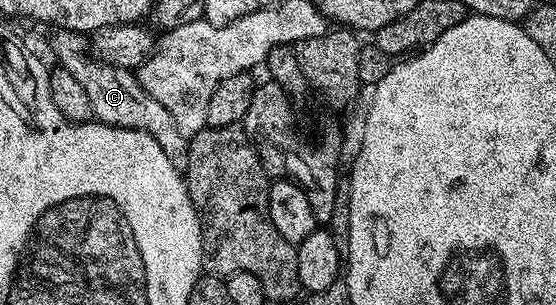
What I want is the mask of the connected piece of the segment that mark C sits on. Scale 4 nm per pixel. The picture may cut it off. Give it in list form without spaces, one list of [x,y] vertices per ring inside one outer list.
[[[55,30],[54,34],[54,55],[57,66],[68,69],[80,85],[84,85],[84,93],[88,93],[88,101],[92,105],[94,119],[100,123],[106,123],[109,127],[123,127],[124,129],[136,129],[148,133],[164,149],[168,161],[176,170],[185,172],[188,165],[188,149],[190,144],[187,136],[176,129],[176,121],[156,97],[152,97],[140,85],[137,74],[131,68],[117,67],[103,63],[88,50],[88,39],[85,34],[77,31]]]

